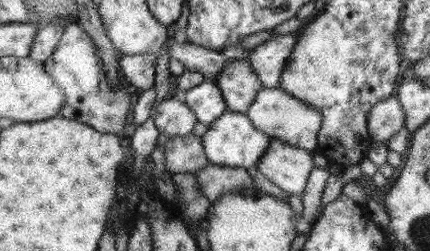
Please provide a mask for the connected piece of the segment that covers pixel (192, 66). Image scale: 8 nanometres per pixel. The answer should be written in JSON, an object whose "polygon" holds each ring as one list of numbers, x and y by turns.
{"polygon":[[170,37,164,41,164,44,166,42,170,50,170,59,178,59,186,70,199,71,207,79,218,75,224,69,224,63,229,59,222,55,220,50,210,50,192,43,177,43]]}

